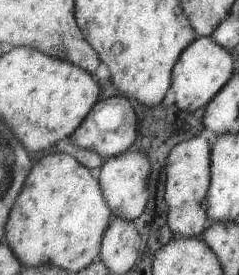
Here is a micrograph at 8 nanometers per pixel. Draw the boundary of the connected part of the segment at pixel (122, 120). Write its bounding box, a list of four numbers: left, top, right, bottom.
[66,95,140,159]

